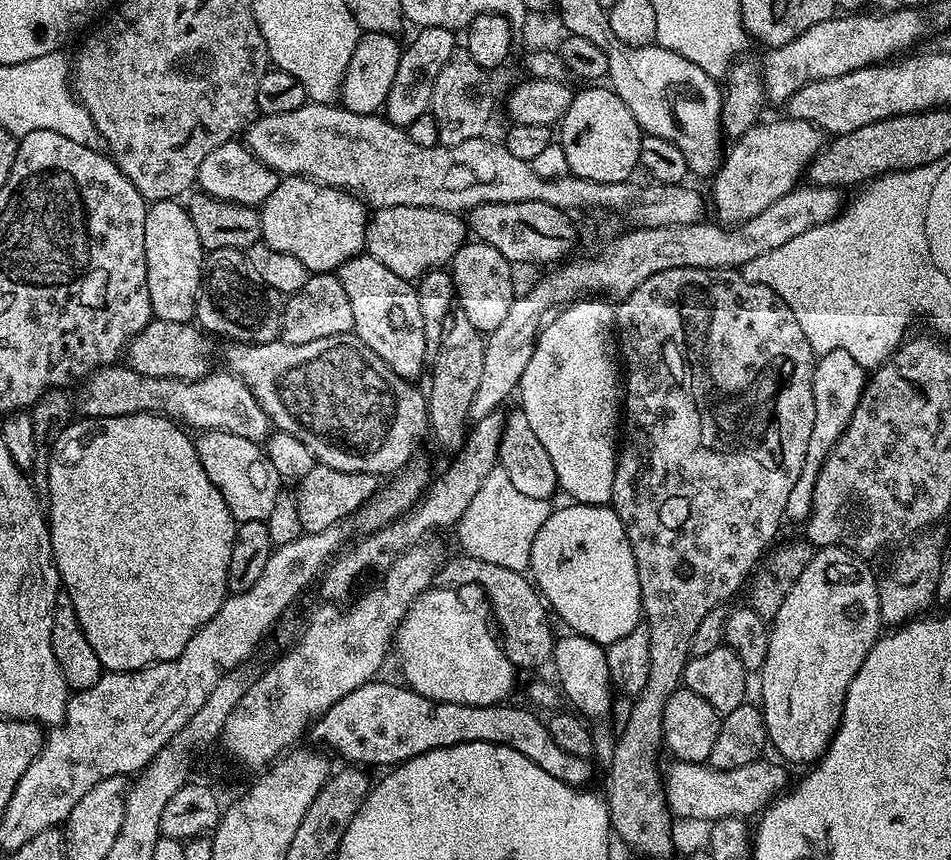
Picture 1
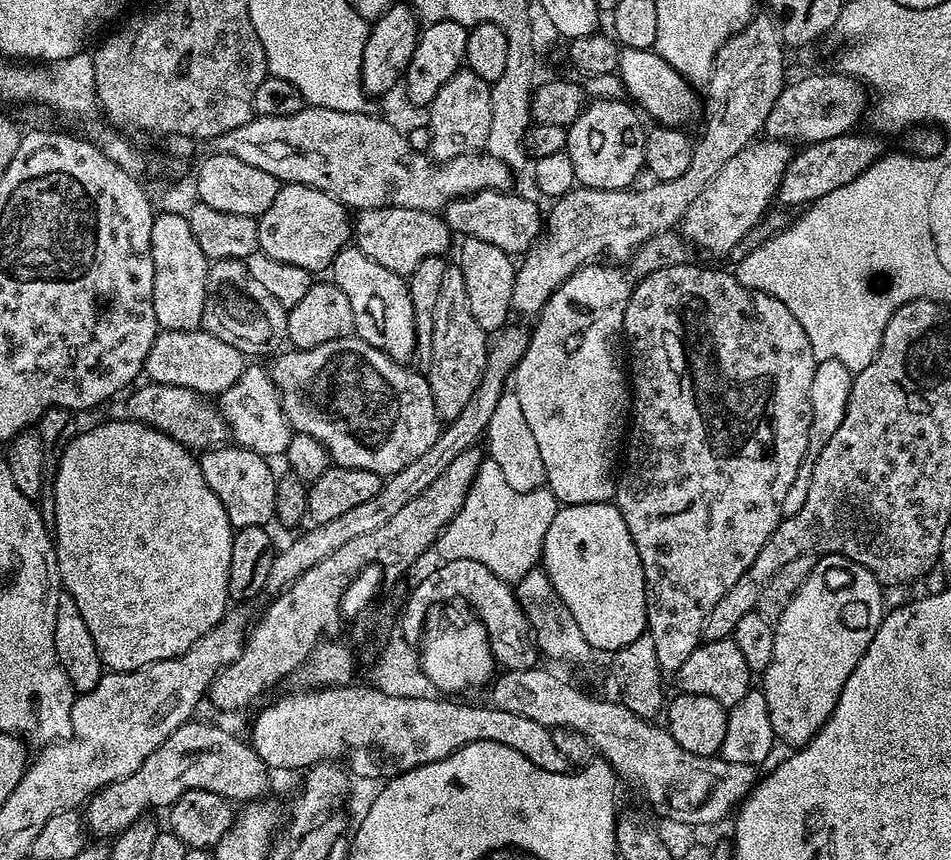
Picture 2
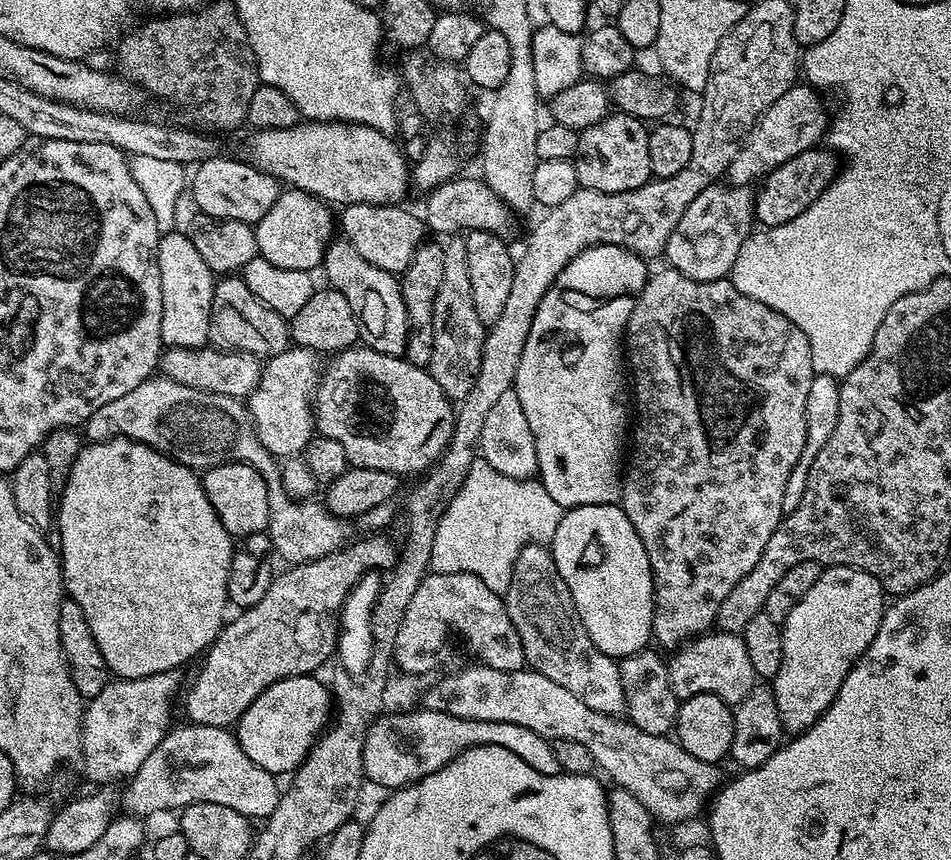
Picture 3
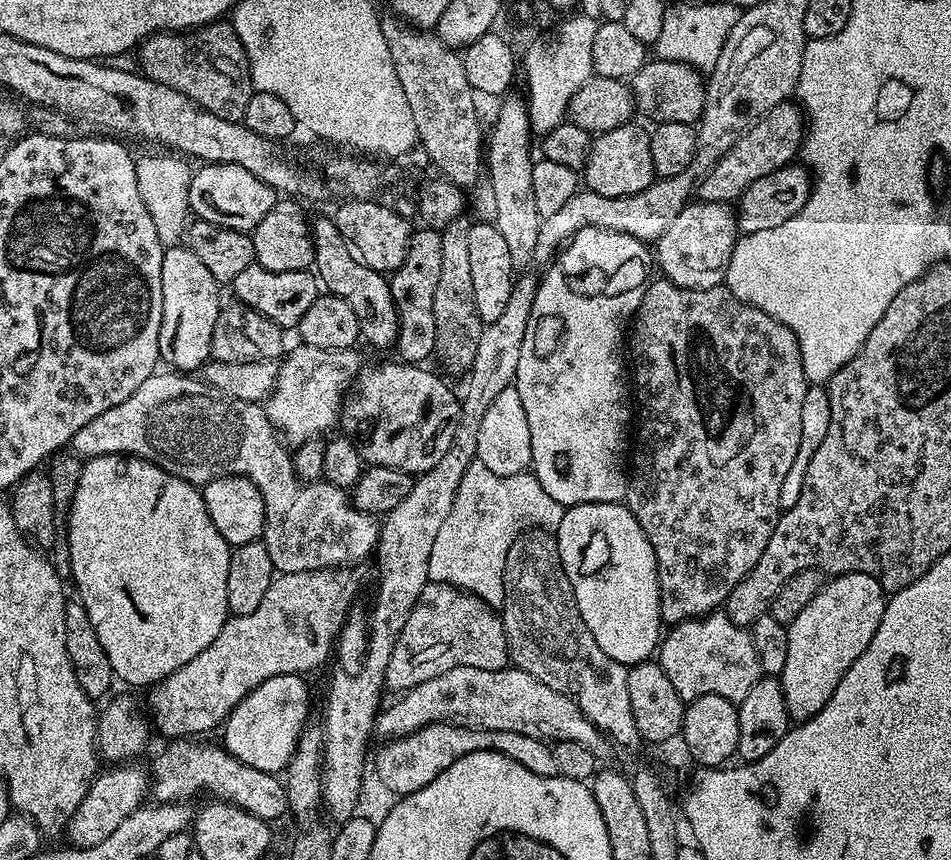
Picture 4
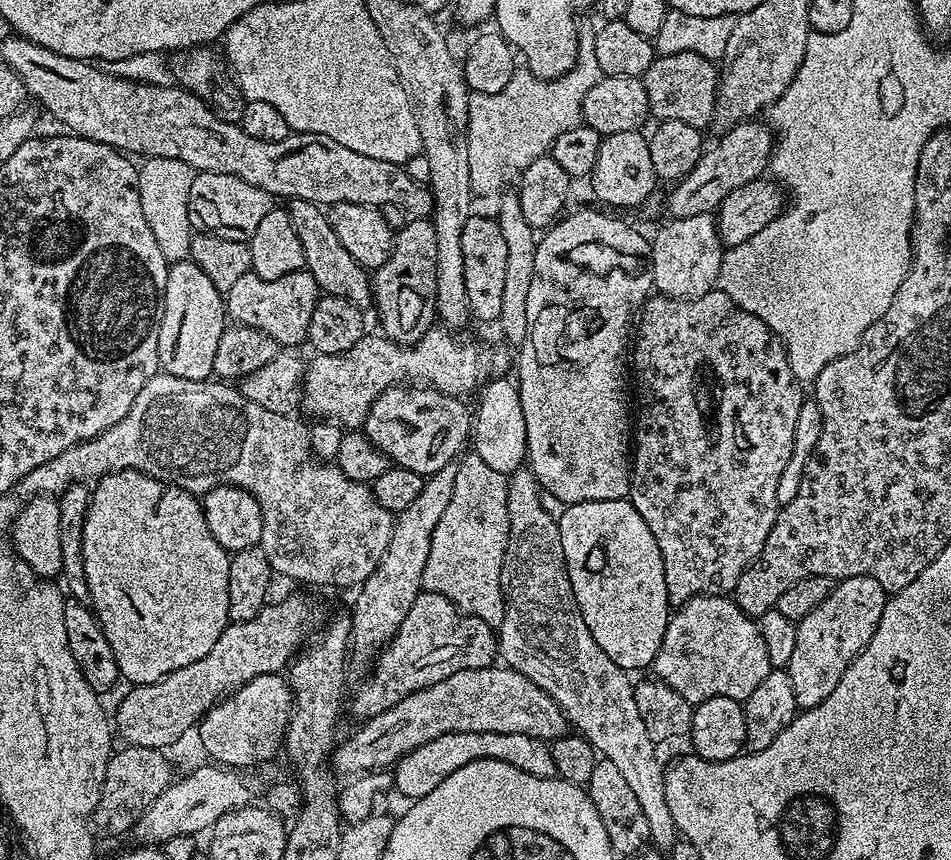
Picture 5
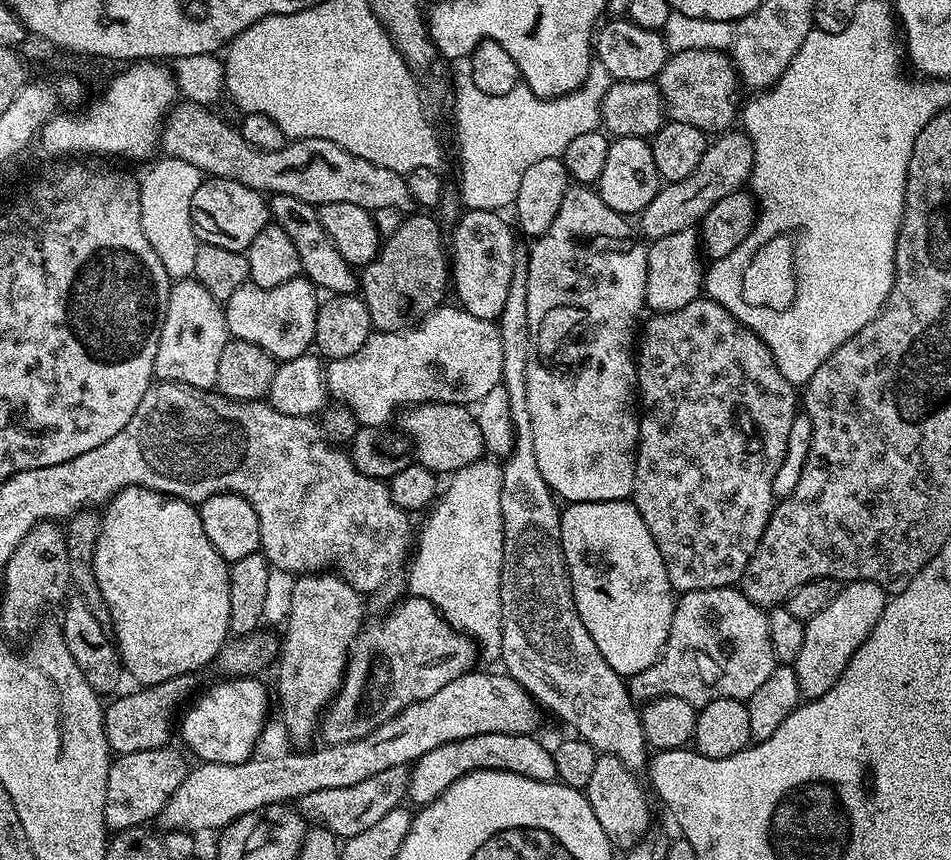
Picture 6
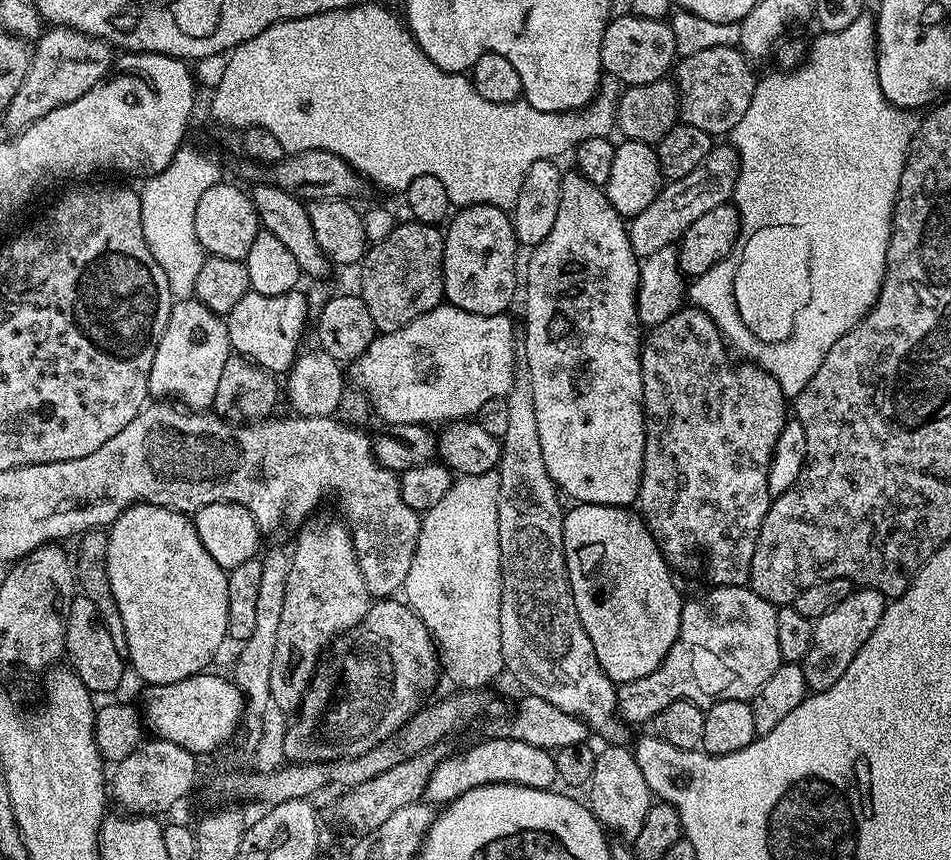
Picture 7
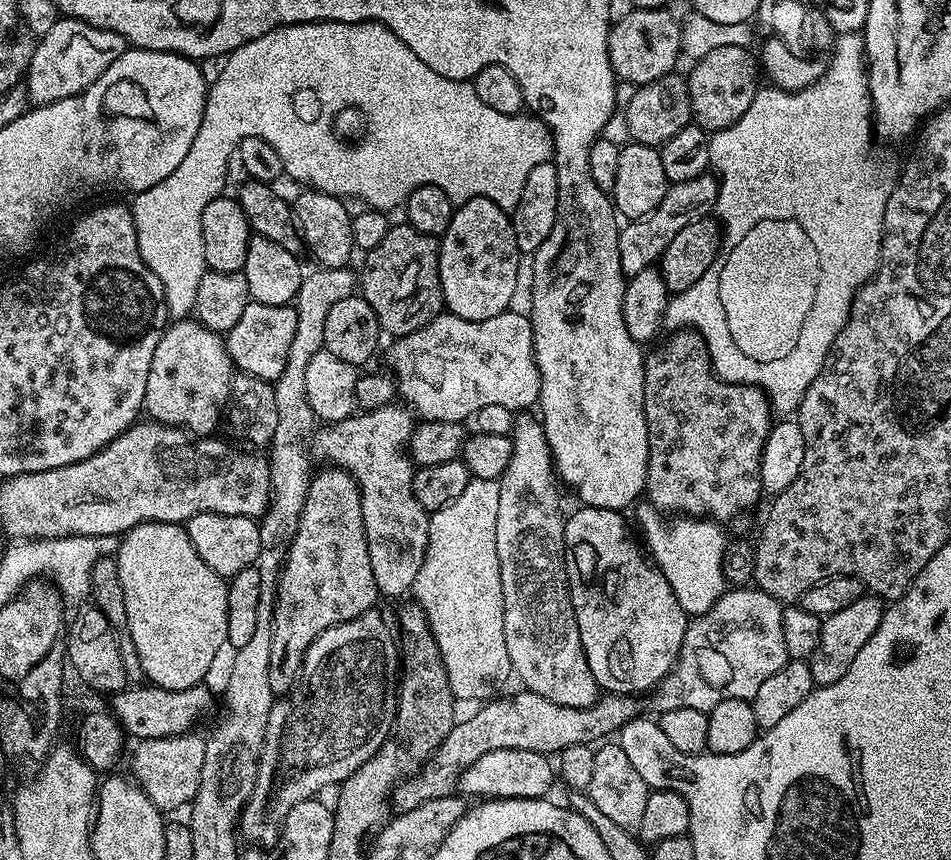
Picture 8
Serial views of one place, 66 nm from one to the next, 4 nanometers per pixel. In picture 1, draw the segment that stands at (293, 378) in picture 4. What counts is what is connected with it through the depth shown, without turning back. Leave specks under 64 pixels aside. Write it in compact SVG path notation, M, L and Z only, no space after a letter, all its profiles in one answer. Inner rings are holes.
M105 366L96 369L79 389L78 408L85 417L129 416L135 412L154 412L169 417L189 429L226 430L242 438L257 442L267 441L270 435L270 421L262 410L258 398L246 386L241 376L230 371L211 371L197 380L178 378L150 378L127 366Z

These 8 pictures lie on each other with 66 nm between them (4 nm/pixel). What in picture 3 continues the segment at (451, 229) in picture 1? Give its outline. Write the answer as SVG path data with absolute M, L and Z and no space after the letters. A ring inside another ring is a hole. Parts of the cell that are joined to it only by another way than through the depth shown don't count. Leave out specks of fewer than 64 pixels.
M345 204L343 205L341 214L338 216L338 228L342 231L343 239L350 242L350 246L354 246L354 250L358 250L358 254L362 254L362 258L366 258L366 262L371 262L373 266L378 266L382 270L393 274L402 274L410 266L410 258L414 258L414 254L419 250L420 245L425 243L426 225L419 215L416 216L412 212L407 212L404 206L400 204Z

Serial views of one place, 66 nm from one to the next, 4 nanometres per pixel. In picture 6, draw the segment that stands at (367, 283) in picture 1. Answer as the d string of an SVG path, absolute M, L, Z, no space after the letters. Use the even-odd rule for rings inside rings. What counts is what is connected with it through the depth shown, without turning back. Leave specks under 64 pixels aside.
M275 194L268 200L268 210L275 224L282 230L286 230L290 242L294 242L294 250L298 250L301 273L307 279L323 291L325 288L325 293L328 294L352 294L357 291L357 273L353 265L348 264L346 258L342 258L342 254L338 254L338 246L330 242L320 221L317 205L302 202L302 198L294 198L290 194Z

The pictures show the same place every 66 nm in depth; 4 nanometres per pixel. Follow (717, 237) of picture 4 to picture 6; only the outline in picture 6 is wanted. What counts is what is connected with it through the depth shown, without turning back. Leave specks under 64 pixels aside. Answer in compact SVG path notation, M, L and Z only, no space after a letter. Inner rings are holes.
M693 229L678 230L678 234L666 234L666 238L651 241L647 249L644 303L649 309L652 308L653 313L682 310L682 306L690 306L690 302L701 299L706 264L702 259L699 235Z

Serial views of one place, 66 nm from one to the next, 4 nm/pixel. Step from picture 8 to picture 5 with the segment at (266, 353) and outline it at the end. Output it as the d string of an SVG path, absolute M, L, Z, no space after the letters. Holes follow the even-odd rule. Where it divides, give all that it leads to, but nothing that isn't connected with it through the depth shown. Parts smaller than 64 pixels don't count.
M306 270L286 274L282 278L274 278L273 280L258 278L258 274L250 271L242 274L242 278L238 278L236 285L230 286L230 290L226 294L226 312L235 323L245 324L270 338L274 338L276 344L294 346L290 344L301 343L303 345L308 339L310 317L314 315L314 306L320 300L321 295L318 282L314 282L314 278Z

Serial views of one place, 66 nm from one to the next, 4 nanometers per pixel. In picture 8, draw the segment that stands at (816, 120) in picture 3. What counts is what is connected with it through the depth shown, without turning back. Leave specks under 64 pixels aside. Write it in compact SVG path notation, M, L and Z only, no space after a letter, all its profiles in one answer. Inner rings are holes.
M712 174L690 178L690 182L678 182L669 187L662 202L658 202L658 206L654 206L650 214L627 221L620 229L618 242L618 254L625 277L637 276L642 270L653 267L666 250L666 246L670 246L674 234L682 230L682 226L690 226L690 222L705 219L715 207L719 189L717 177Z

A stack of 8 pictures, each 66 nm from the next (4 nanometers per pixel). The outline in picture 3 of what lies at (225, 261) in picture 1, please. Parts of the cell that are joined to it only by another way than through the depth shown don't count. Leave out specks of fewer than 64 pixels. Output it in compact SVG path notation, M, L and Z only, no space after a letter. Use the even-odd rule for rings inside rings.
M224 274L217 279L210 314L211 339L229 352L248 352L259 358L277 356L290 347L290 324L285 317L270 310L246 286L243 275Z

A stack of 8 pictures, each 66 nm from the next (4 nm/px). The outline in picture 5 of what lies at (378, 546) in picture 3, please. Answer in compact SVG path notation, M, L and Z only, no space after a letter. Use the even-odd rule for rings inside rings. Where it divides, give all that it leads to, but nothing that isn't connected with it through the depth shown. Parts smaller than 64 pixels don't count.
M288 596L285 600L269 602L264 605L262 611L254 618L250 618L250 622L238 622L237 624L229 623L225 628L224 633L218 638L218 642L214 642L214 646L210 649L210 654L205 654L203 658L198 658L198 662L190 662L190 666L182 666L182 670L174 670L174 674L166 674L166 678L158 678L158 682L150 682L149 684L138 684L129 687L128 693L120 700L120 705L116 708L116 716L114 712L114 728L120 736L124 739L125 745L134 748L159 748L161 750L168 750L171 744L176 744L188 731L195 729L200 723L200 719L206 715L212 707L220 700L232 695L237 688L241 688L246 682L250 682L254 678L258 678L262 674L280 674L291 665L292 661L296 659L298 653L313 639L314 633L321 627L322 619L320 620L320 612L316 609L316 604L308 596Z

